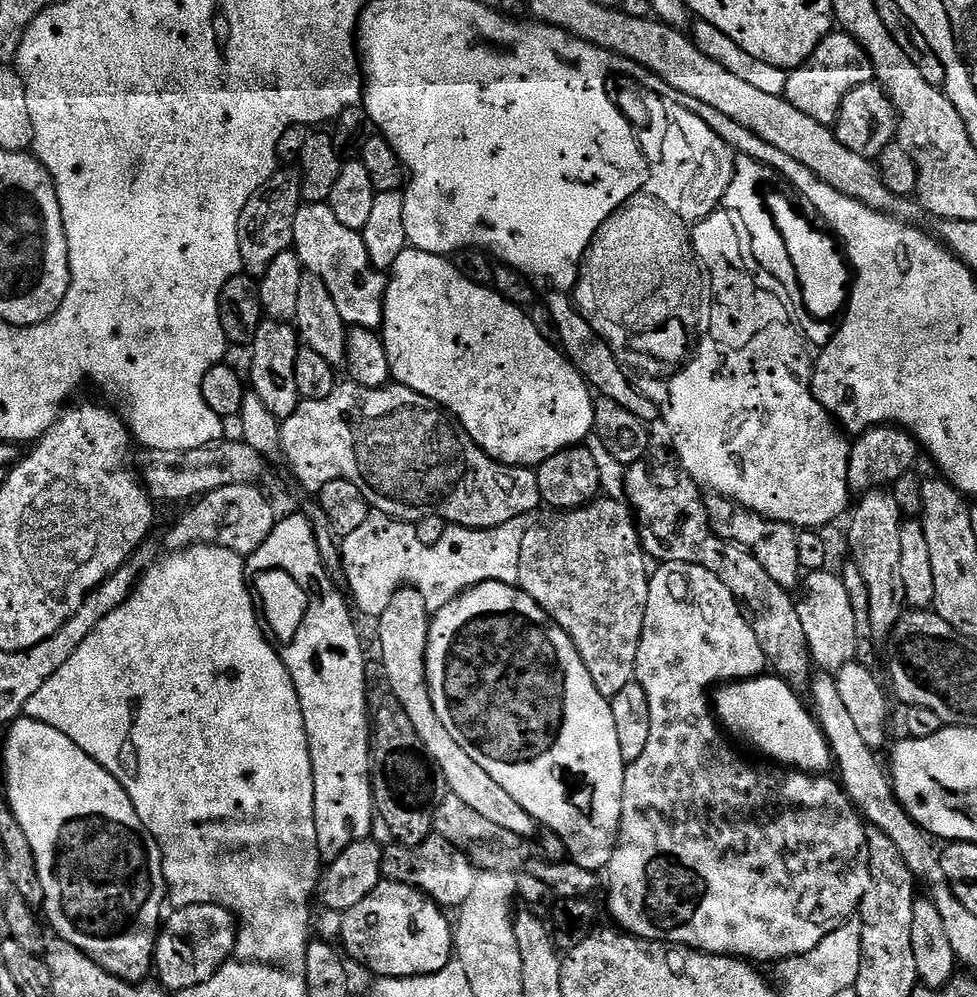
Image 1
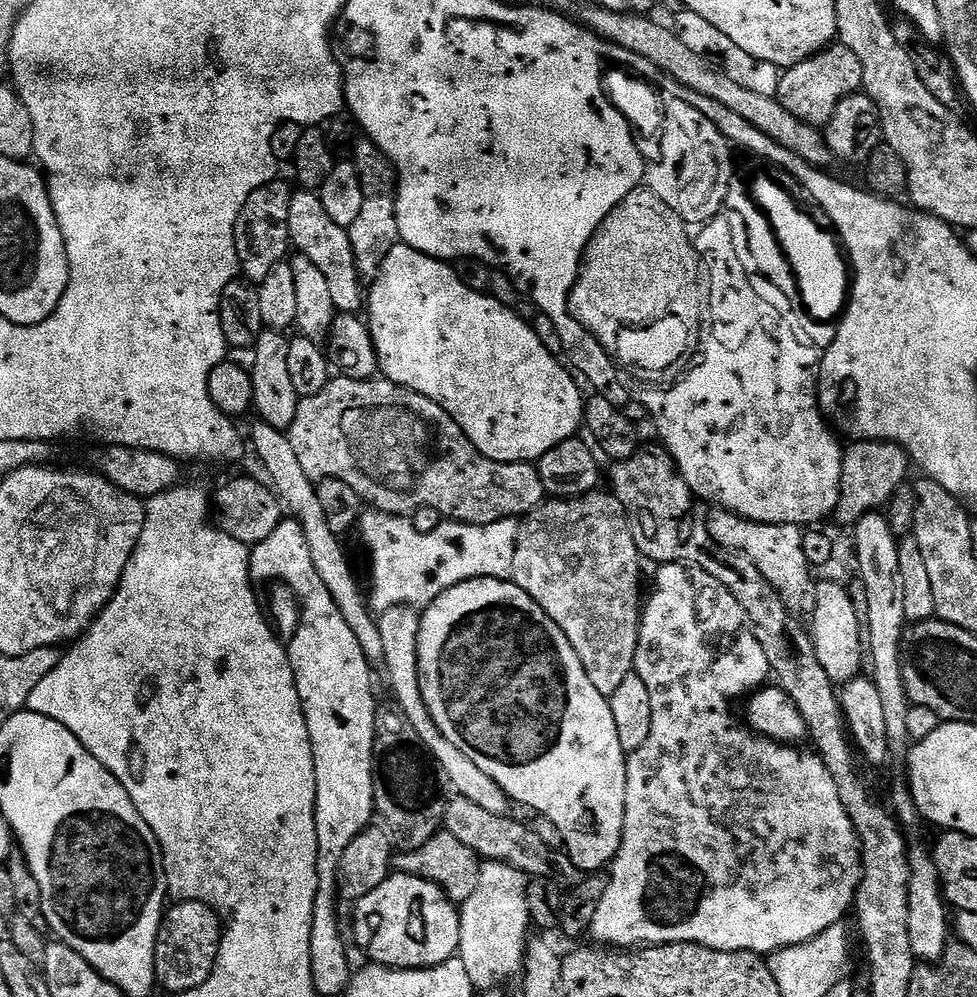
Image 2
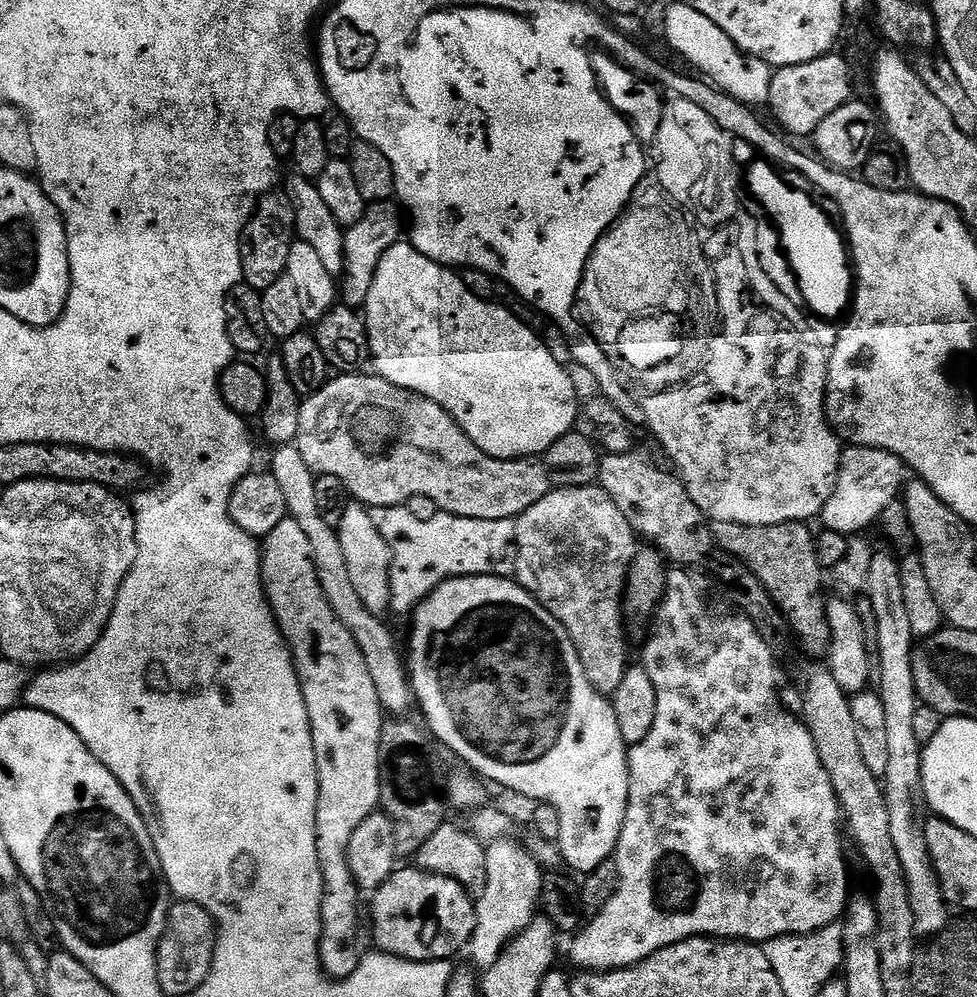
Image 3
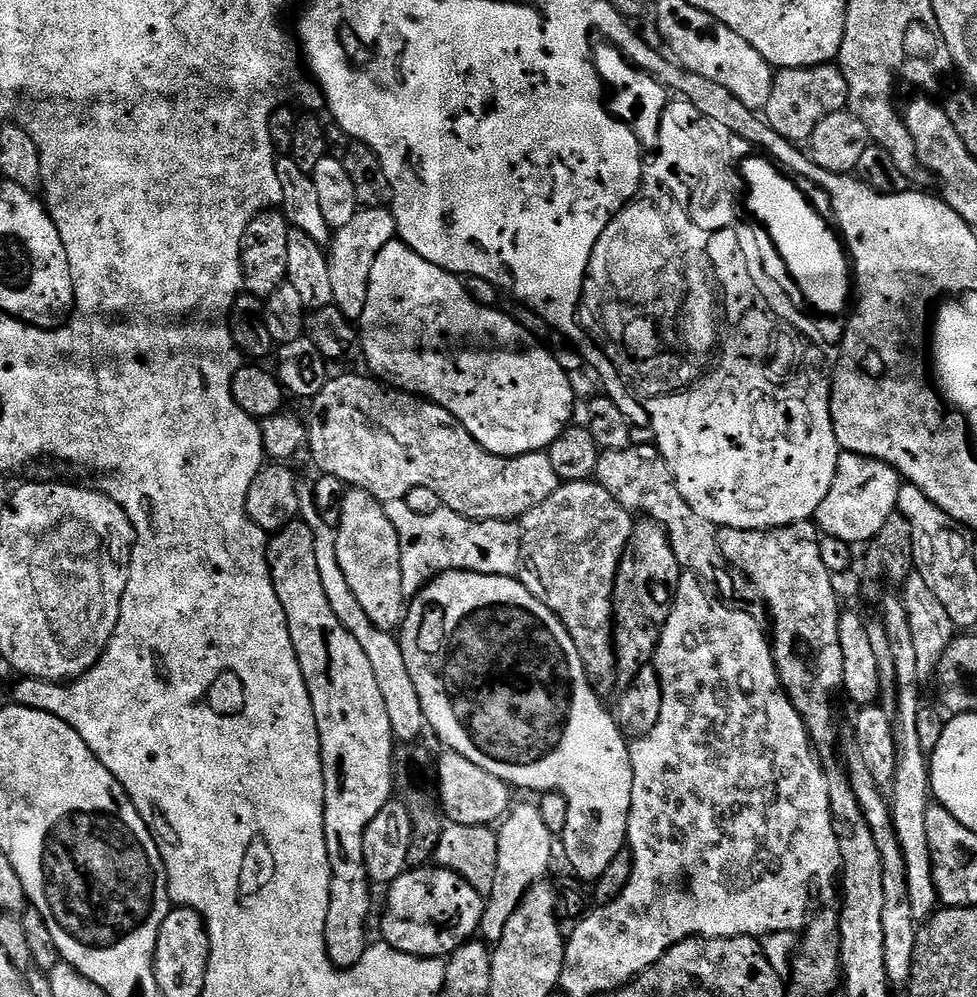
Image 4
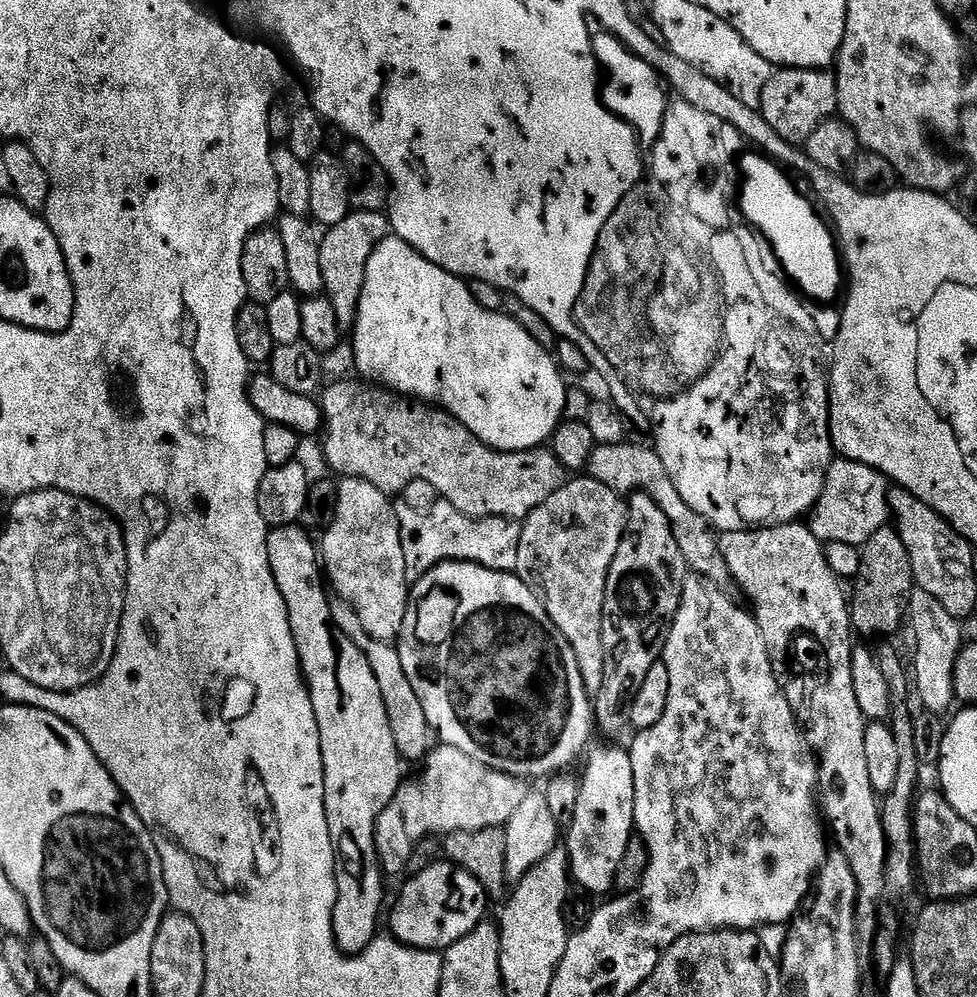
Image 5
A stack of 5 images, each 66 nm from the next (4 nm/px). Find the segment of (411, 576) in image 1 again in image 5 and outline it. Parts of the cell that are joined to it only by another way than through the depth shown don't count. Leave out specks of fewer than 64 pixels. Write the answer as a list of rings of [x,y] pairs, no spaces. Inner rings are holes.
[[[437,499],[436,505],[429,512],[413,510],[402,502],[397,503],[395,509],[402,534],[402,554],[406,554],[408,563],[408,581],[419,580],[431,568],[444,563],[445,560],[465,560],[495,572],[515,573],[518,566],[521,521],[497,516],[467,516],[441,499]]]

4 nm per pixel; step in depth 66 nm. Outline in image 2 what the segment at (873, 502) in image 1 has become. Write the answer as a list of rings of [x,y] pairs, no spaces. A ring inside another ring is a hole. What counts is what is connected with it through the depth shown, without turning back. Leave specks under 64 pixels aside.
[[[884,514],[864,516],[854,525],[854,532],[856,532],[856,560],[860,563],[858,579],[867,589],[870,627],[874,643],[875,673],[871,679],[874,686],[878,686],[878,694],[882,697],[890,753],[893,757],[904,758],[910,752],[910,741],[906,730],[906,714],[910,701],[902,676],[900,647],[909,621],[906,618],[906,589],[902,587],[902,562],[898,562],[900,540],[892,532],[888,517]]]

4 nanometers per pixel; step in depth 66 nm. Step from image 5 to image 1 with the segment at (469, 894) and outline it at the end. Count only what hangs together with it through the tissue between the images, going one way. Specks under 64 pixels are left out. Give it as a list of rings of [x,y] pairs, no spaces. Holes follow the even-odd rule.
[[[384,880],[358,906],[343,913],[344,921],[340,924],[343,951],[362,967],[369,968],[376,978],[429,976],[454,960],[454,924],[444,916],[445,909],[423,892]]]

